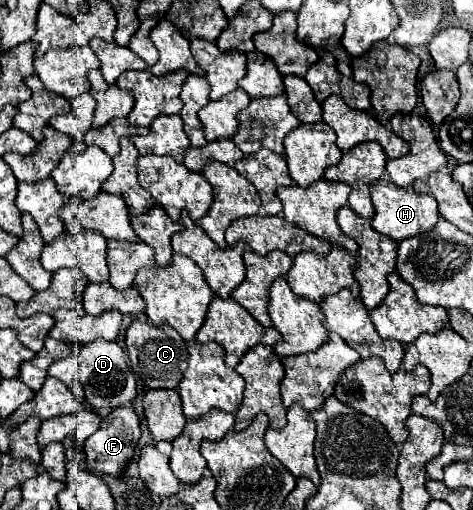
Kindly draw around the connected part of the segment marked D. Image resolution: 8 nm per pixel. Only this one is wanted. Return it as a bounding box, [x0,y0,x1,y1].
[50,340,136,410]

